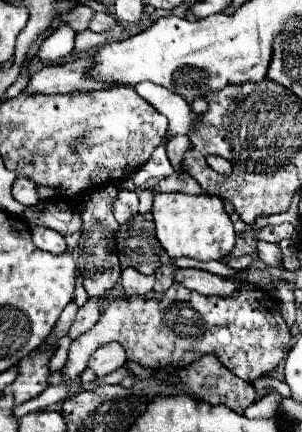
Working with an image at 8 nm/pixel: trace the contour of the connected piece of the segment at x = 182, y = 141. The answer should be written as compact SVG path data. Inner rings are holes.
M174 136L170 142L168 142L168 158L174 166L176 172L180 172L182 168L182 160L184 160L184 154L192 148L190 144L190 138L188 136Z

